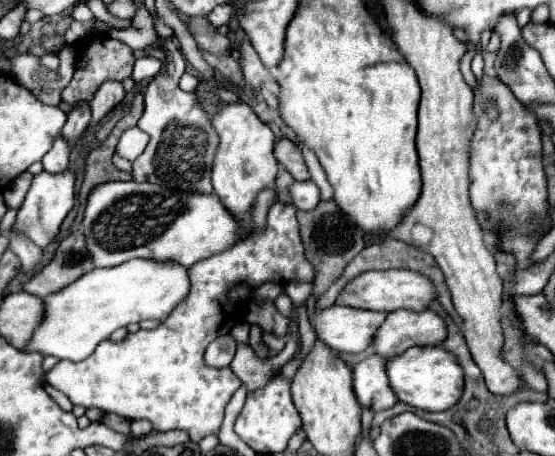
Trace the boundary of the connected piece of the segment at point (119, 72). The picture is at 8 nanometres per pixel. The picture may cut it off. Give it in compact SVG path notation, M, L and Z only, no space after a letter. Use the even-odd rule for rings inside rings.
M92 39L84 45L84 51L90 57L88 67L76 69L69 85L63 90L67 92L63 101L70 105L90 102L96 89L108 79L124 81L132 75L134 55L128 45L116 39Z

